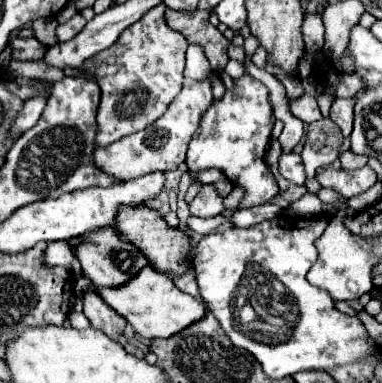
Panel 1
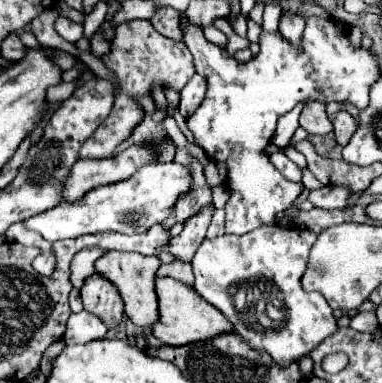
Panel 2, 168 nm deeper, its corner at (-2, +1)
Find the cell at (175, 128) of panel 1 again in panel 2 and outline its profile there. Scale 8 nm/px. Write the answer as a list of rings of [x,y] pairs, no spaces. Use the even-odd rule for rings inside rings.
[[[131,146],[115,158],[77,160],[71,168],[71,176],[63,182],[61,202],[77,202],[93,188],[127,180],[137,172],[137,168],[151,164],[153,160],[155,154],[147,146]]]

